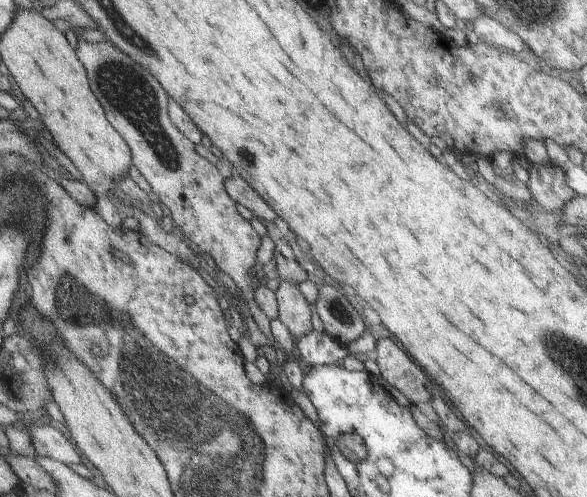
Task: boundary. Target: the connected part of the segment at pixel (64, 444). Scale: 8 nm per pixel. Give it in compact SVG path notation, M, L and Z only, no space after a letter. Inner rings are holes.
M40 419L27 427L30 427L30 438L37 455L55 458L69 465L80 463L79 450L53 425L45 424L45 421Z

